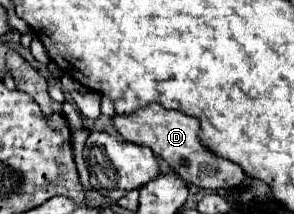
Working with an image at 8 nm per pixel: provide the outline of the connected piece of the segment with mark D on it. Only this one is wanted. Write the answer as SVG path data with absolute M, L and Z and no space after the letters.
M152 103L148 107L136 109L132 115L114 115L114 127L118 133L130 141L150 147L156 155L160 155L182 179L192 185L204 189L234 189L244 181L244 171L238 169L236 163L214 155L202 141L200 141L200 121L196 117L184 115L180 111L164 109L160 103Z

